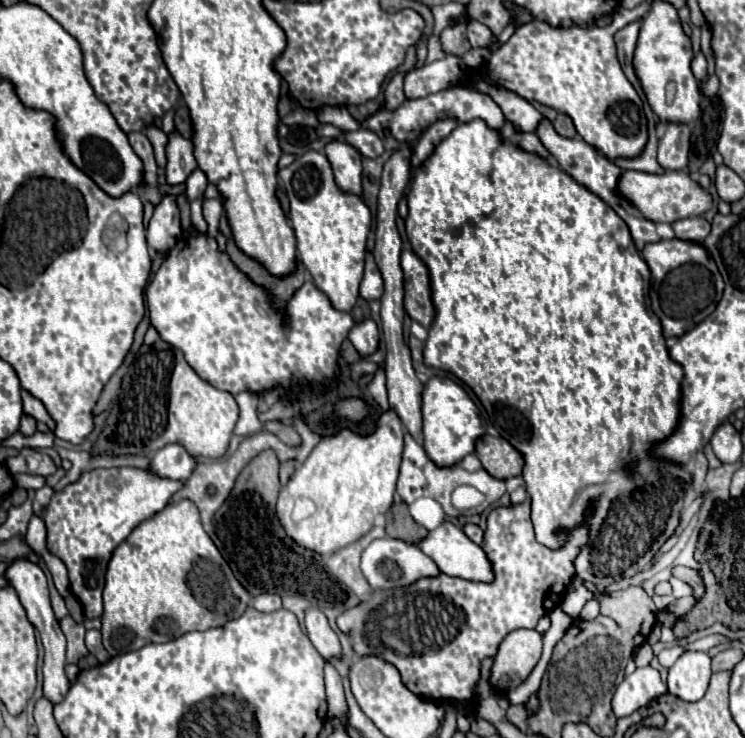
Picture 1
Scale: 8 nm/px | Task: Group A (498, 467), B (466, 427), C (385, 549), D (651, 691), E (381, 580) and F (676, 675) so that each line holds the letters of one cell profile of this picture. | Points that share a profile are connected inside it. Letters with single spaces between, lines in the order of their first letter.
A
B
C E
D
F

